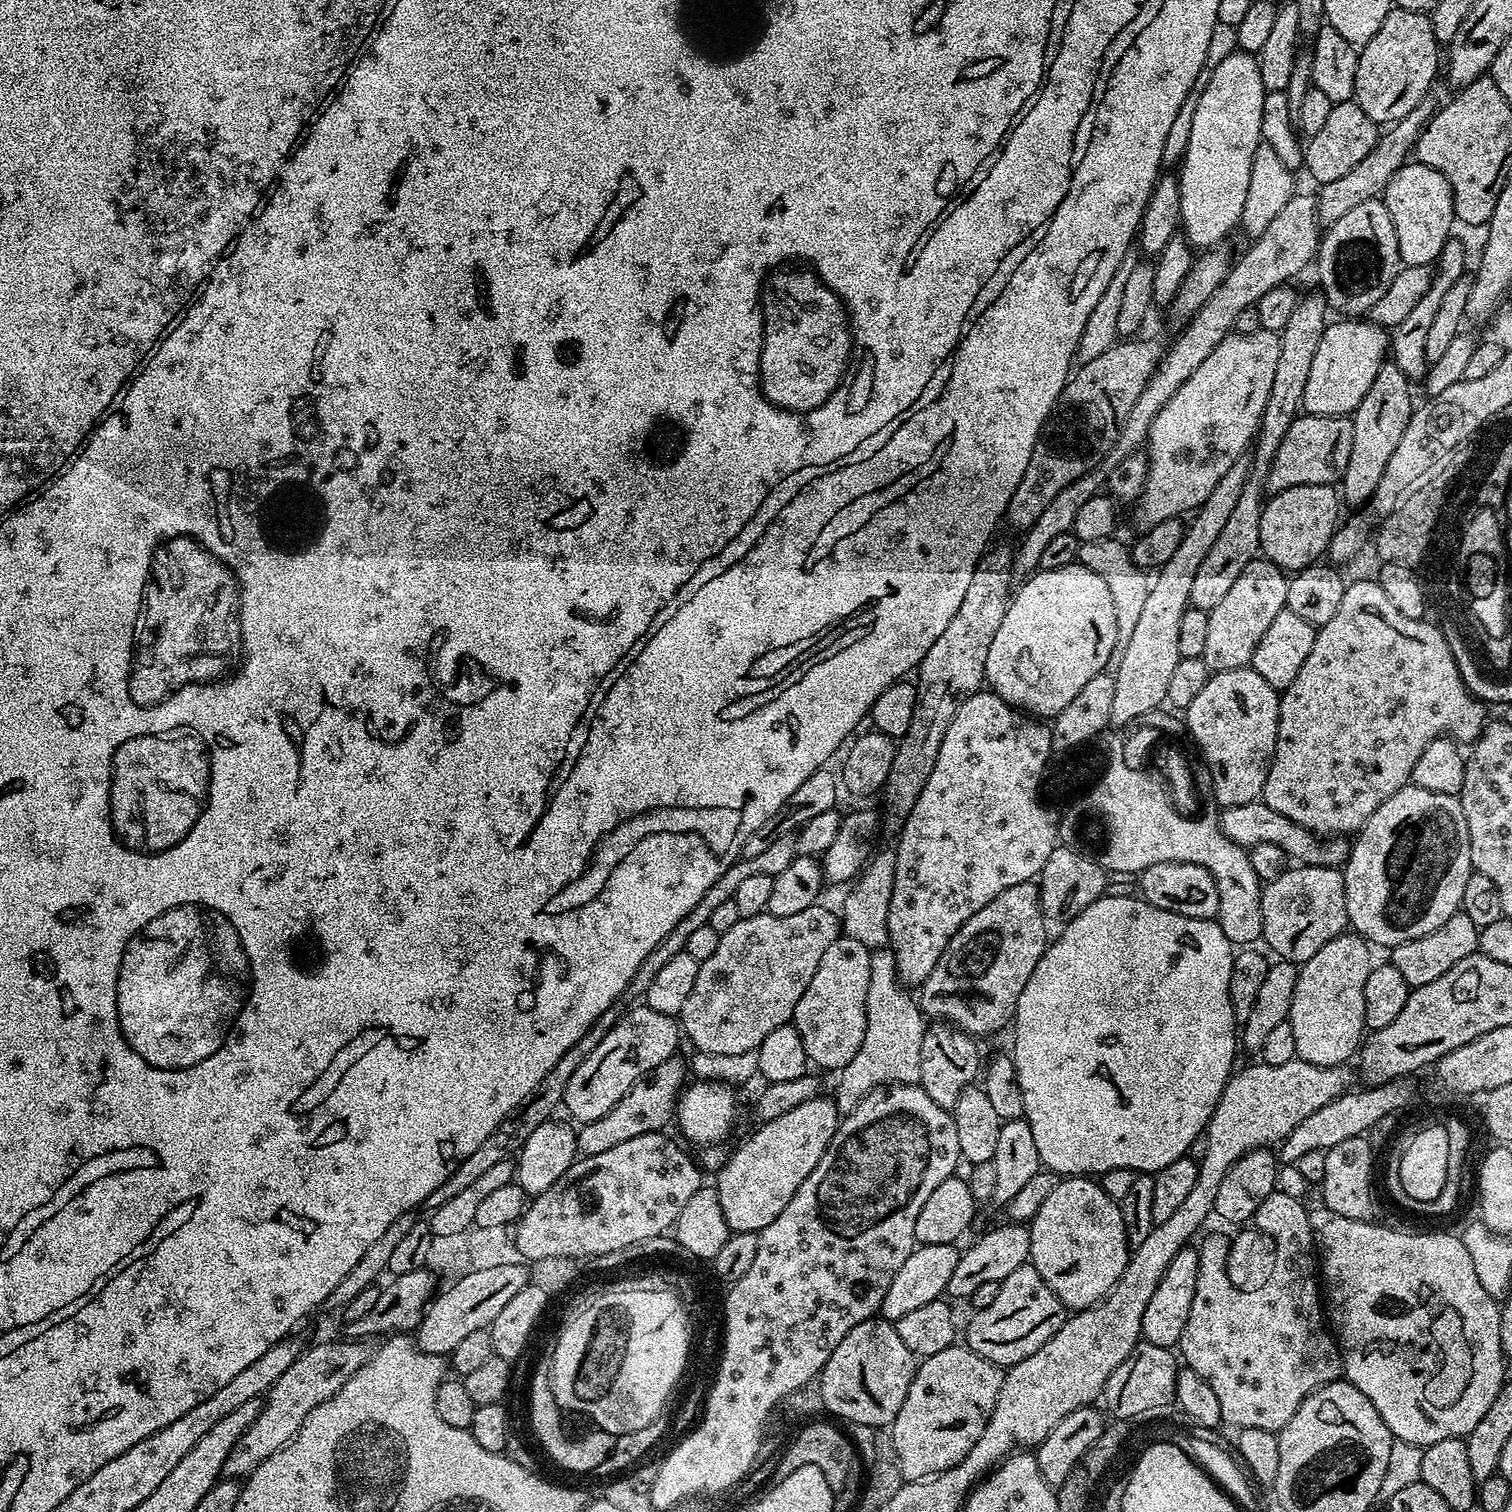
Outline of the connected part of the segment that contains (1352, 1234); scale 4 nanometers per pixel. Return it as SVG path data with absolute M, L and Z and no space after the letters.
M1323 1206L1314 1207L1309 1211L1310 1230L1318 1253L1318 1268L1322 1273L1322 1292L1326 1297L1326 1308L1330 1313L1334 1328L1334 1336L1338 1341L1340 1359L1342 1361L1342 1376L1349 1384L1358 1386L1370 1402L1374 1402L1374 1410L1382 1414L1382 1422L1392 1431L1396 1440L1407 1444L1427 1446L1434 1442L1446 1442L1446 1438L1466 1438L1482 1422L1482 1414L1490 1410L1494 1398L1504 1388L1506 1377L1504 1367L1506 1361L1502 1350L1502 1330L1500 1329L1500 1304L1498 1300L1486 1292L1478 1280L1474 1270L1473 1259L1463 1245L1459 1235L1451 1236L1448 1232L1399 1232L1396 1228L1383 1228L1377 1222L1342 1218L1342 1214L1334 1214L1334 1210Z

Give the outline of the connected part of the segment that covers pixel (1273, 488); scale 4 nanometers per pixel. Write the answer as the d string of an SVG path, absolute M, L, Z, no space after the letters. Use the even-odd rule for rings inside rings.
M1297 416L1274 454L1266 481L1267 491L1275 494L1290 486L1335 485L1343 477L1346 462L1350 462L1353 442L1354 430L1347 416Z

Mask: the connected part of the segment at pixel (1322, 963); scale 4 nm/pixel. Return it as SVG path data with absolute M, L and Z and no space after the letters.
M1345 930L1330 938L1314 958L1299 965L1287 1022L1294 1030L1299 1059L1319 1068L1334 1068L1347 1065L1347 1060L1357 1055L1366 1036L1366 978L1374 967L1371 951L1364 937Z

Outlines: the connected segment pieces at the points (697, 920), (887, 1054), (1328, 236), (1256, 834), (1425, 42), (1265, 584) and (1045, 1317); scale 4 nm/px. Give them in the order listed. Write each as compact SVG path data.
M789 834L774 838L774 842L770 842L770 846L766 846L766 850L762 850L762 854L757 854L754 858L737 859L736 863L730 865L726 870L726 874L722 874L722 878L718 878L718 882L714 882L714 886L710 886L710 890L706 890L706 894L702 894L698 906L694 906L694 910L690 910L690 914L686 914L686 918L682 918L682 922L678 922L678 926L674 926L674 930L670 930L670 934L666 934L666 938L662 938L662 942L658 942L658 946L654 946L654 950L650 950L650 954L642 961L642 966L638 966L628 987L628 992L632 994L645 992L650 986L650 982L654 982L654 974L658 974L658 970L662 970L662 966L666 966L666 962L670 962L670 958L674 958L674 954L684 951L686 938L690 938L691 932L706 926L710 914L714 914L714 910L720 903L734 898L734 893L738 891L738 886L743 880L750 878L753 874L766 874L774 878L778 874L782 874L782 870L786 870L786 866L790 866L790 862L794 862L796 858L796 837Z
M885 946L873 949L870 958L869 989L866 990L866 1035L862 1040L862 1046L859 1047L858 1053L846 1067L839 1071L838 1088L834 1093L836 1109L840 1115L845 1116L851 1113L857 1102L875 1088L890 1084L919 1083L921 1076L921 1042L924 1037L926 1020L915 997L913 995L911 997L907 992L909 991L901 984L896 973L896 959L891 947Z
M1380 198L1354 206L1338 222L1327 225L1314 261L1314 269L1320 275L1319 287L1328 299L1329 309L1348 318L1368 314L1401 267L1398 234L1394 234L1390 210L1386 210Z
M1251 800L1242 806L1230 806L1219 813L1220 828L1230 838L1230 842L1238 842L1243 848L1253 848L1259 844L1273 844L1288 855L1289 861L1303 866L1322 866L1323 868L1340 868L1348 859L1350 844L1344 836L1317 836L1315 832L1298 826L1298 822L1290 822L1278 810L1270 810L1260 800Z
M1393 6L1382 21L1382 26L1378 26L1378 34L1374 34L1374 38L1370 38L1370 42L1366 42L1359 49L1358 70L1354 78L1354 99L1377 126L1391 126L1425 103L1424 95L1431 90L1439 68L1441 71L1442 44L1434 34L1431 19L1423 12Z
M1257 558L1252 560L1242 574L1238 574L1234 586L1208 611L1210 626L1206 637L1206 650L1202 659L1209 673L1225 672L1249 667L1254 658L1254 650L1262 634L1274 623L1274 618L1284 608L1288 576L1273 560Z
M1031 1262L1018 1266L1014 1274L1002 1281L994 1302L985 1308L977 1308L971 1313L972 1321L968 1324L966 1346L974 1354L986 1358L1001 1366L1011 1366L1030 1358L1064 1324L1066 1309L1064 1303L1046 1286L1042 1274L1038 1274Z

